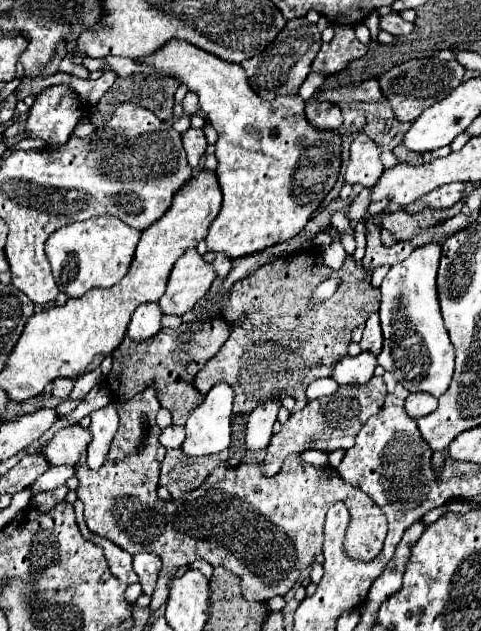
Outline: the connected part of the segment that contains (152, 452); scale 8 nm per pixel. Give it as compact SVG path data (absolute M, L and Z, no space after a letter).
M149 384L143 392L135 394L133 400L115 404L119 412L119 430L111 442L111 450L107 454L105 464L93 472L87 464L81 464L77 470L79 486L77 486L77 496L85 504L85 522L91 532L109 538L129 554L137 552L153 552L161 556L163 568L157 580L157 588L153 592L151 608L153 612L167 600L169 596L169 584L177 574L177 568L191 564L193 560L207 560L211 566L223 566L237 574L241 578L241 590L245 592L245 600L269 600L273 596L283 596L287 594L297 578L299 572L315 560L315 554L321 552L323 544L323 524L325 524L325 514L331 504L335 502L345 502L347 506L354 506L349 510L351 520L347 526L345 534L345 554L349 558L355 558L363 562L371 561L383 548L384 540L387 536L388 524L385 515L379 506L363 490L357 486L351 486L347 482L341 482L341 476L333 466L327 468L315 468L305 462L301 462L299 454L289 454L281 466L281 470L273 476L267 478L261 470L261 464L255 460L229 466L227 462L217 466L205 482L195 490L185 494L179 500L165 502L157 496L157 486L159 486L159 468L165 456L165 446L159 444L159 434L161 428L155 422L157 410L161 408L157 400L157 390L153 384Z

